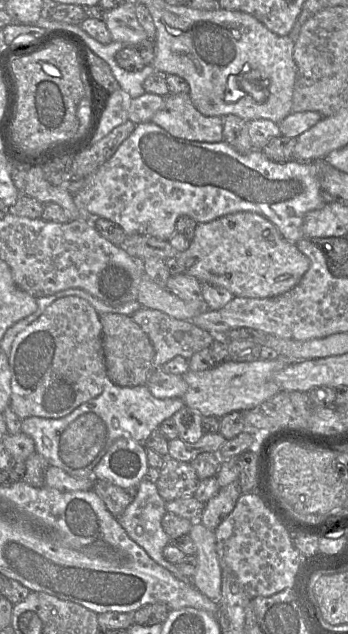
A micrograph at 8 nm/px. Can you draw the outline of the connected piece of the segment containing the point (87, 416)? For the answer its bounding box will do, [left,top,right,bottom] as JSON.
[21,377,184,478]

